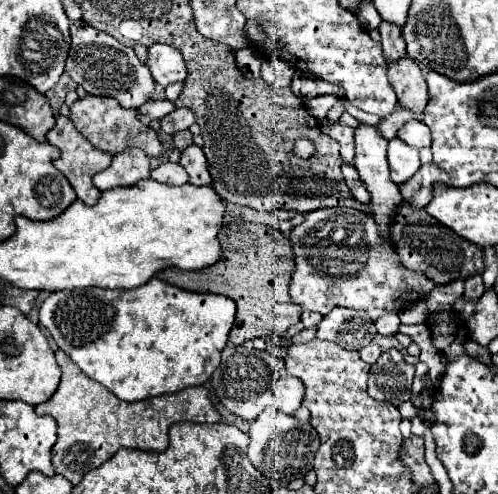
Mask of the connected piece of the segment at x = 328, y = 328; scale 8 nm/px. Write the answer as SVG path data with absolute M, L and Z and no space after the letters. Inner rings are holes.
M336 307L322 317L318 325L318 339L332 341L344 349L366 347L376 335L374 321L364 313L348 307Z

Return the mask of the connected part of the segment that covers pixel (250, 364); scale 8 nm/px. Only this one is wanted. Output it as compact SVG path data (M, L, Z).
M228 345L222 351L222 363L214 371L210 383L220 403L246 421L254 421L266 407L276 407L286 415L294 415L304 399L304 385L300 383L300 379L286 373L284 359L278 359L268 351L250 349L246 345Z

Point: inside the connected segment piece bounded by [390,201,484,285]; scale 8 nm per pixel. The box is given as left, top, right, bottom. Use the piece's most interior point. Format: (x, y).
(423, 244)

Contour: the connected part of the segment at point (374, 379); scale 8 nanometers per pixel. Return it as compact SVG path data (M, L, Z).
M390 349L370 367L368 393L376 401L400 405L410 399L412 379L414 367L404 361L404 355L398 349Z

